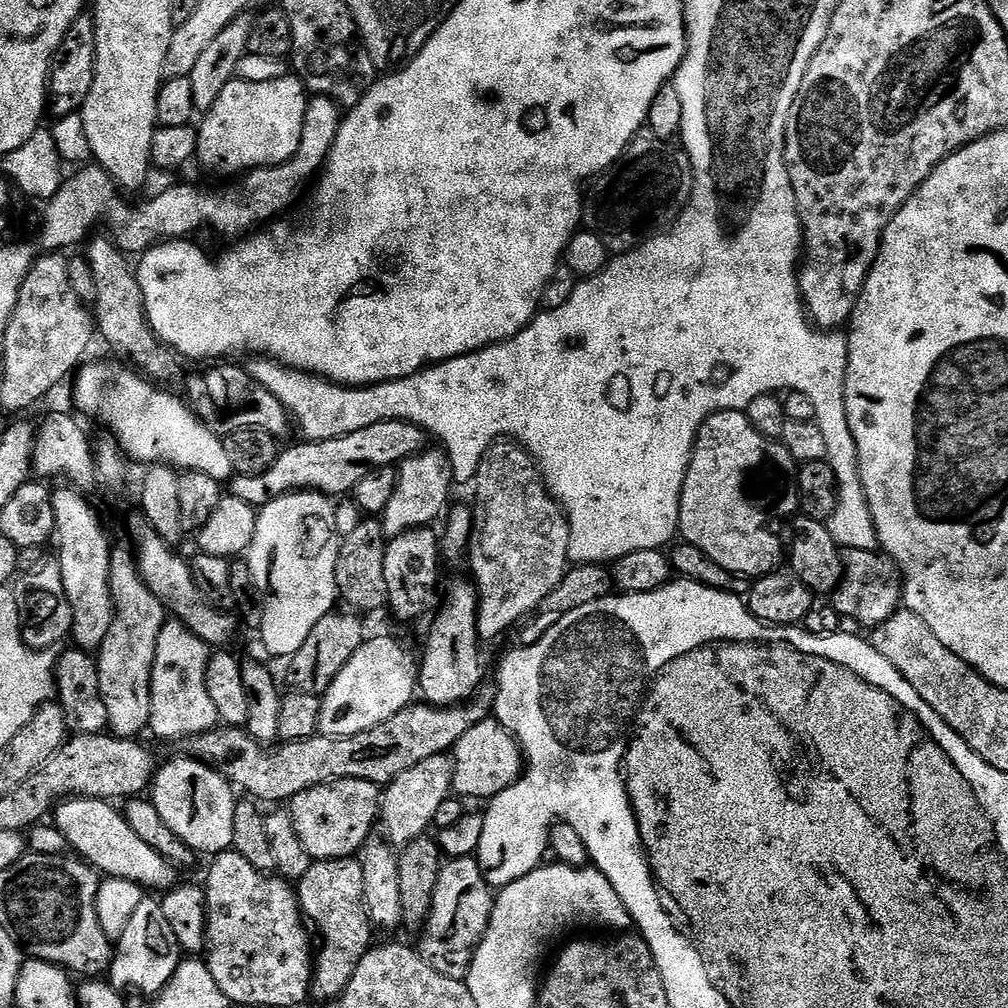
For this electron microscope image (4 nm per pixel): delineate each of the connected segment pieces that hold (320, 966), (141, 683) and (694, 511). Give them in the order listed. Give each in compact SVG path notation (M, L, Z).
M347 856L312 862L305 876L298 881L298 899L307 923L313 929L316 927L324 939L324 949L321 952L319 949L314 956L311 995L332 1002L343 994L346 986L350 986L354 970L358 970L358 962L374 944L374 925L364 906L364 879L359 859Z
M113 547L110 558L112 625L104 645L98 649L96 668L100 672L100 697L106 702L108 728L115 735L139 737L150 722L150 686L158 634L166 623L163 602L140 575L140 565L131 547Z
M743 411L716 412L707 416L696 435L696 447L692 449L692 460L688 463L680 495L679 535L687 543L698 546L698 550L718 562L718 566L745 578L759 578L777 571L781 567L780 559L783 556L785 559L786 544L776 537L776 531L787 516L795 517L800 507L797 475L798 463L787 448L769 442Z

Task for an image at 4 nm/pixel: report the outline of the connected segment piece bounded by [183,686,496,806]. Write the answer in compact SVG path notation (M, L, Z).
M484 686L471 700L458 704L455 708L435 708L433 704L413 702L407 708L398 710L398 714L394 714L394 718L390 718L362 734L354 734L353 736L317 734L305 740L290 740L279 746L265 746L253 738L243 727L217 726L211 732L199 732L196 736L187 737L183 744L185 750L188 751L185 753L191 759L200 760L209 768L216 769L229 784L237 789L245 788L249 792L247 794L249 797L260 802L269 800L272 803L270 805L276 806L281 803L279 800L291 802L295 796L302 794L302 790L310 790L310 786L318 786L346 778L358 778L366 782L387 786L394 778L398 778L398 774L406 774L406 770L418 766L418 762L426 762L426 758L451 753L452 749L456 747L458 738L462 738L462 734L466 734L466 730L471 730L473 726L478 726L478 722L487 720L493 715L495 703L495 687Z

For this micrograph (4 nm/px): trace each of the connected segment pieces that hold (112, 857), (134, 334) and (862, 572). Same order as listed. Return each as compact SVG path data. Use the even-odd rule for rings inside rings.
M71 797L56 806L55 816L56 826L74 848L72 850L103 875L126 878L146 890L156 888L158 892L165 891L177 883L177 869L130 829L123 813L113 803Z
M97 235L86 244L86 257L94 272L97 300L94 303L94 324L104 335L108 344L113 344L120 352L128 355L127 363L135 371L154 382L170 380L180 372L181 357L163 344L156 331L148 324L146 306L142 298L142 286L138 282L133 265L128 265L129 257L121 252L116 241L107 235Z
M843 549L844 576L836 591L831 593L830 604L845 621L857 620L868 630L885 624L895 612L902 608L902 577L900 566L883 550Z

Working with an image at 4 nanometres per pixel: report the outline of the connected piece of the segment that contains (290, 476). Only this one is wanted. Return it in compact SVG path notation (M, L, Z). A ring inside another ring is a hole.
M387 420L375 426L368 426L354 434L344 435L342 438L303 441L290 448L285 447L275 460L270 470L260 475L235 475L230 486L246 486L242 502L249 502L252 507L261 508L278 497L287 496L292 492L316 491L330 498L338 498L351 493L362 478L374 470L395 467L406 457L414 456L425 449L427 433L416 424L404 423L401 420ZM246 496L264 496L246 498Z

